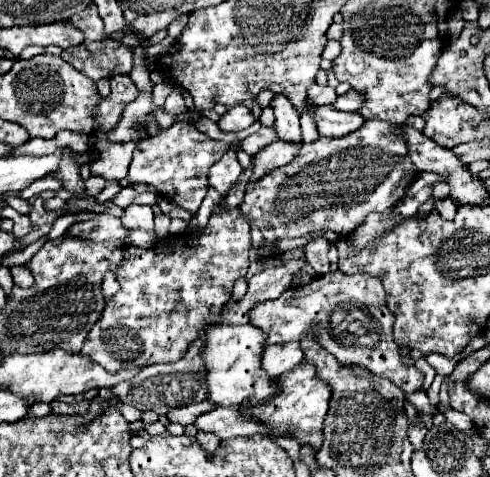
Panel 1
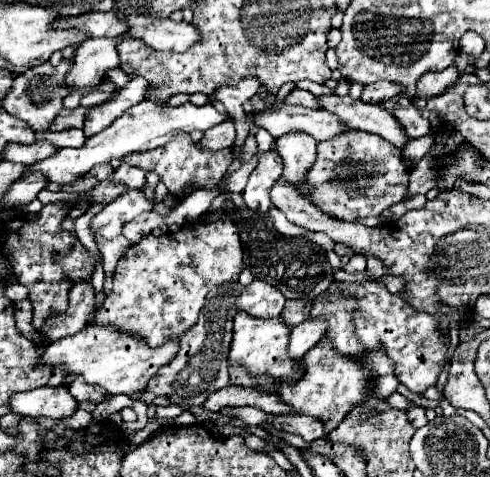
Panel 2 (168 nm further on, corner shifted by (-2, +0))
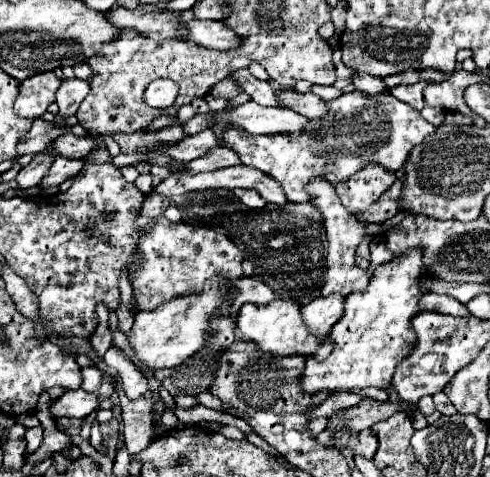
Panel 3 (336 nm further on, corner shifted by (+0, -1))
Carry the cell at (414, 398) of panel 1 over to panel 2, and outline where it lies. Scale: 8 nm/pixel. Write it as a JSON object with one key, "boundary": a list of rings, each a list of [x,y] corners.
{"boundary":[[[322,339],[316,347],[312,347],[300,361],[300,367],[304,369],[304,375],[298,379],[296,385],[280,385],[278,397],[298,415],[310,415],[314,419],[320,419],[326,433],[330,433],[338,425],[338,421],[344,419],[352,405],[362,403],[374,393],[388,399],[398,389],[394,363],[388,361],[384,353],[364,353],[362,363],[354,359],[342,359],[342,355],[336,353],[328,339]]]}

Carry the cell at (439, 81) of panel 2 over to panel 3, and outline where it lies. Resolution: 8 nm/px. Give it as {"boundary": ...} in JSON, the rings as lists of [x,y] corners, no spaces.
{"boundary":[[[416,82],[412,86],[394,86],[390,88],[390,94],[406,104],[410,104],[414,110],[422,110],[424,108],[424,98],[422,98],[422,90],[428,86],[430,82]]]}

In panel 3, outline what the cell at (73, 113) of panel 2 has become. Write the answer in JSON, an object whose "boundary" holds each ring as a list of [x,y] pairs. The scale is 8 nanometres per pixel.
{"boundary":[[[34,120],[30,132],[18,140],[18,146],[16,146],[16,158],[18,160],[20,156],[24,154],[38,154],[38,150],[42,150],[42,146],[50,144],[54,138],[58,136],[58,130],[52,128],[50,122],[44,122],[44,120]]]}

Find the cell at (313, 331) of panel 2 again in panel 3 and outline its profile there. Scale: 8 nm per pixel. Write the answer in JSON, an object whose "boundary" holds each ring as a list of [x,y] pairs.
{"boundary":[[[330,294],[330,296],[320,296],[320,298],[312,300],[310,304],[302,306],[302,318],[304,318],[306,326],[314,334],[328,334],[332,330],[334,322],[338,322],[338,318],[342,318],[344,300],[346,298],[342,294]]]}

